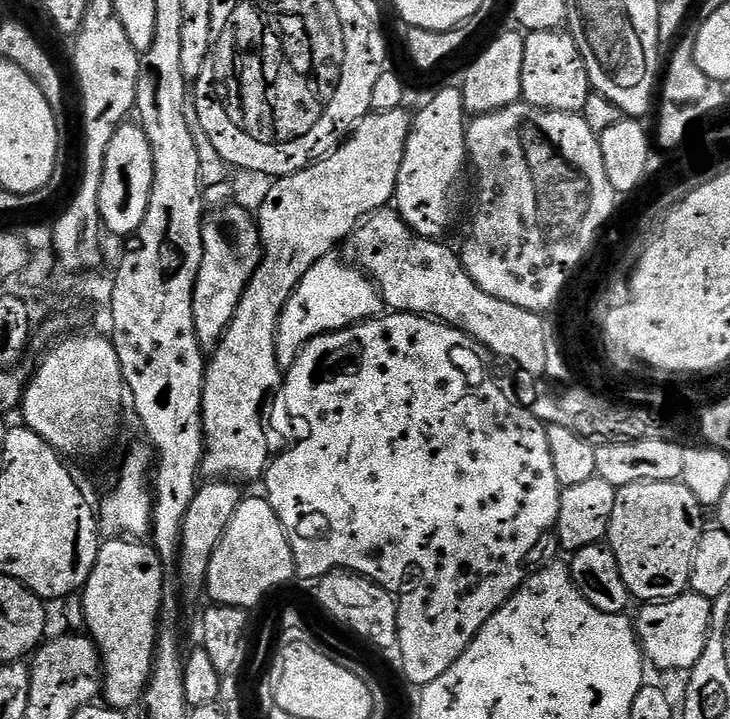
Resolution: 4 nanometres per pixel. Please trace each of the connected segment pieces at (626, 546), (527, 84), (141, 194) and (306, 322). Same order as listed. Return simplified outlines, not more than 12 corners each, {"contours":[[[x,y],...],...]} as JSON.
{"contours":[[[680,480],[616,489],[629,597],[689,591],[705,509]],[[567,30],[524,36],[522,100],[583,113],[586,62]],[[136,122],[114,134],[100,219],[131,237],[154,186],[150,138]],[[322,257],[286,302],[276,353],[287,370],[315,336],[385,311],[359,268]]]}

